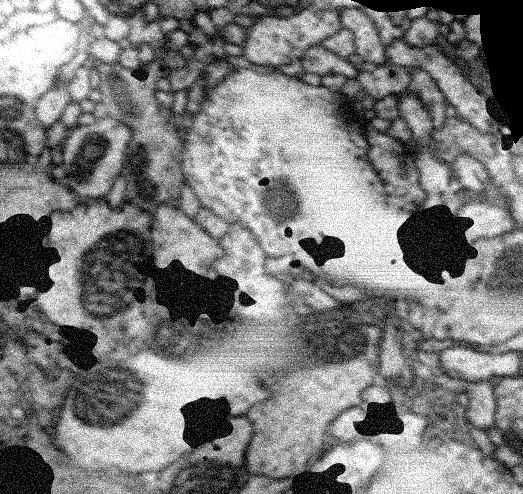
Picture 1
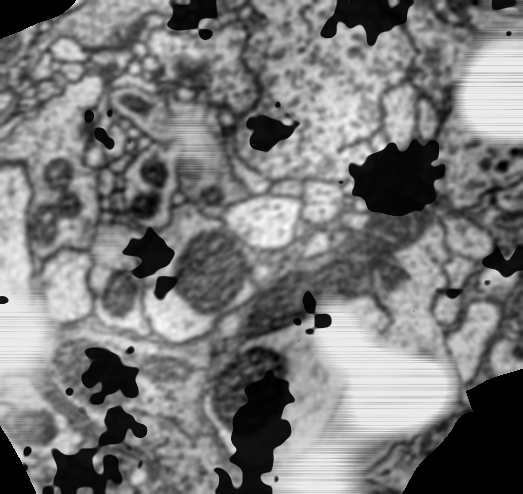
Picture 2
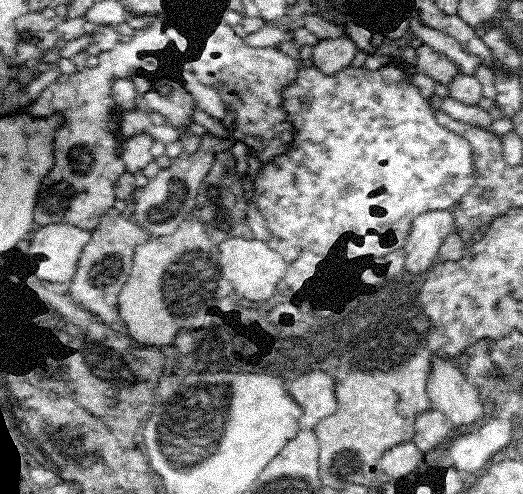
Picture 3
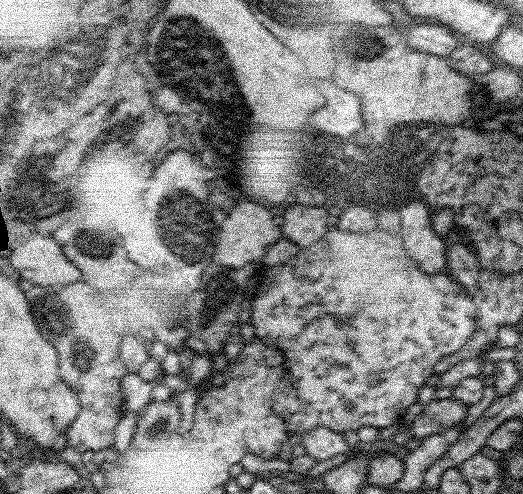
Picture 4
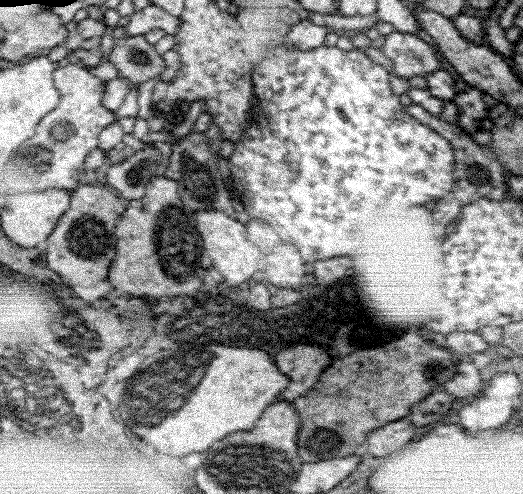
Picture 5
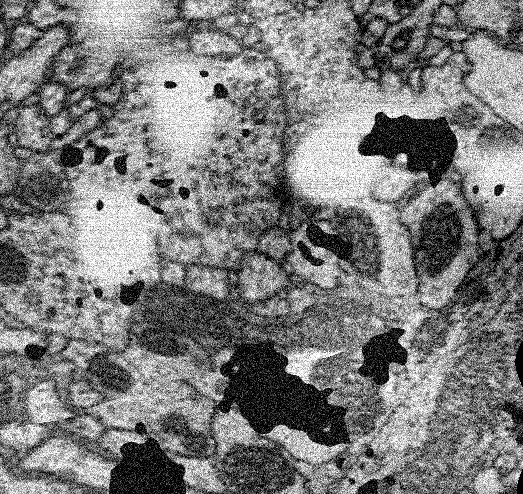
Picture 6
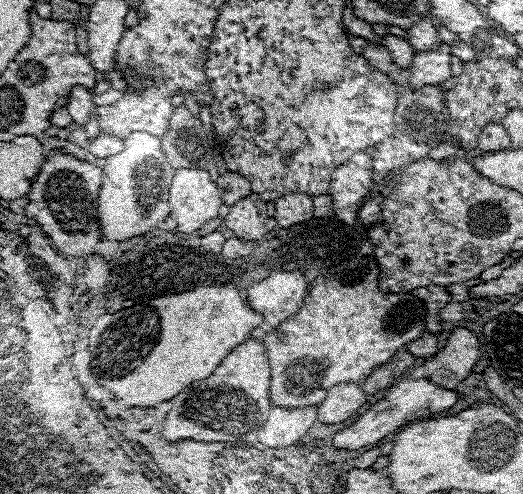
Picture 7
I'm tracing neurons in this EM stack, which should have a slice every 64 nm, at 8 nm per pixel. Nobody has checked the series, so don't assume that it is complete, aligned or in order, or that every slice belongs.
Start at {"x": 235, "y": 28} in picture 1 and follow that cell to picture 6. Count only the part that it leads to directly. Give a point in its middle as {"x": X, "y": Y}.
{"x": 226, "y": 22}

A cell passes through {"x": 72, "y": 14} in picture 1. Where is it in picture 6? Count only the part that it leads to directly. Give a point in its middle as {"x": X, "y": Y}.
{"x": 445, "y": 17}

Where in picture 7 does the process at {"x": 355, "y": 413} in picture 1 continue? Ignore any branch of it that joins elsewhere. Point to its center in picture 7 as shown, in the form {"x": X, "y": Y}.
{"x": 341, "y": 403}

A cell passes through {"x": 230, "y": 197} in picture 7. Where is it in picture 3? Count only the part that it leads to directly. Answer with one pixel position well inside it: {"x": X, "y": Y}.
{"x": 284, "y": 247}

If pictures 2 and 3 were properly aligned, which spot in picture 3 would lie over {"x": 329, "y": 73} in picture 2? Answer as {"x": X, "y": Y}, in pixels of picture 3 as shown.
{"x": 362, "y": 179}

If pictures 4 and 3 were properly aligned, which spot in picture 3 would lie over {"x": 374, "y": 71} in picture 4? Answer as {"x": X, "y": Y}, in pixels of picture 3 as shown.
{"x": 354, "y": 434}

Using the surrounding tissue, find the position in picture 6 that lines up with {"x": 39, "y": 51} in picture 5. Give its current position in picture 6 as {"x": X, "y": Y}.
{"x": 487, "y": 31}

